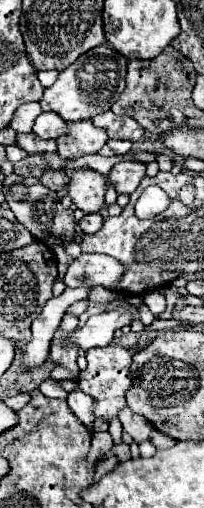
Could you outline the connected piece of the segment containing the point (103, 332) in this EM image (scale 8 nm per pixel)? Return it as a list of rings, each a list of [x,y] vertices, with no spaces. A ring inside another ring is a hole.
[[[118,306],[116,310],[94,314],[84,326],[72,330],[64,342],[76,344],[80,350],[90,350],[96,346],[108,346],[112,342],[114,330],[132,322],[132,308]]]

